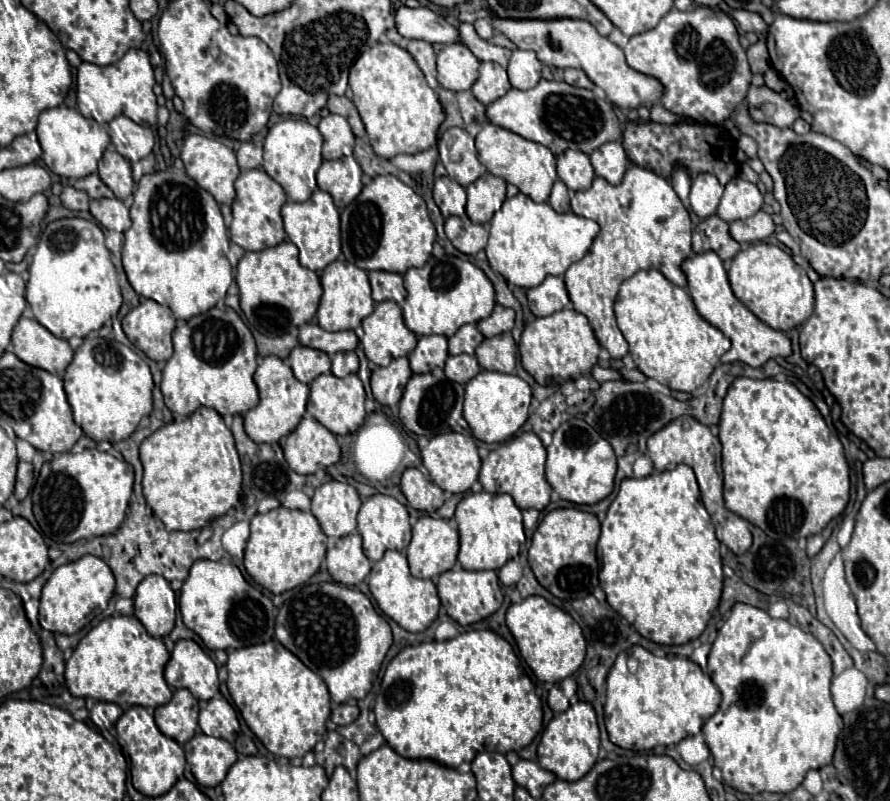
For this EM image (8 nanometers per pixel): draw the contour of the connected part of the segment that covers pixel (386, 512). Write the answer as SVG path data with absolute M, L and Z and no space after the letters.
M373 495L369 497L363 505L361 511L357 515L357 531L363 537L363 549L369 561L377 561L381 559L381 555L389 549L395 551L405 551L409 541L411 541L411 525L409 525L409 513L407 507L401 505L397 499L389 497L389 495Z

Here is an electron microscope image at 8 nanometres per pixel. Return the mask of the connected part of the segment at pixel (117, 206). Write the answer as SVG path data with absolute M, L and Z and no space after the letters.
M97 199L91 201L91 215L95 217L95 221L99 225L103 225L109 231L127 231L131 227L131 217L129 217L129 209L123 205L123 201L119 199Z

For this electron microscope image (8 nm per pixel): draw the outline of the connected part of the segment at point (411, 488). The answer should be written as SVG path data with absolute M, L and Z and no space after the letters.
M417 467L405 469L401 477L401 491L413 509L427 513L435 513L445 501L445 491L427 479Z

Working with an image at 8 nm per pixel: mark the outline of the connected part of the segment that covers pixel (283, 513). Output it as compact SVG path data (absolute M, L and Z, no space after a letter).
M287 507L273 509L251 519L251 537L245 547L245 569L249 577L269 589L273 595L307 583L317 571L327 551L327 535L321 531L313 513L291 511Z

